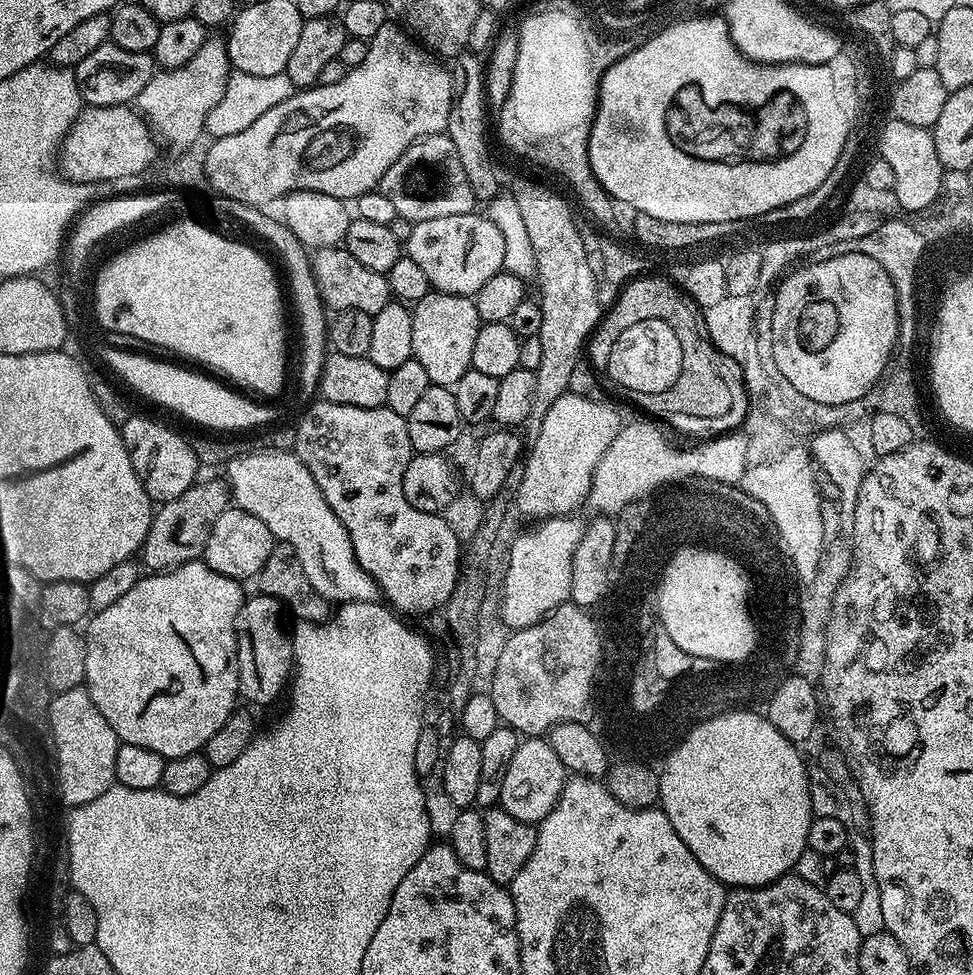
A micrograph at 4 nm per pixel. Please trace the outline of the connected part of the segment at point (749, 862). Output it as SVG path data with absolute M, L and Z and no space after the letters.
M737 714L734 718L724 720L712 720L710 726L702 727L697 735L691 738L687 745L680 747L680 752L672 755L672 764L663 774L661 779L659 807L664 809L670 818L670 826L678 830L678 838L686 842L690 854L702 862L702 866L715 880L732 888L761 888L767 884L773 884L778 878L789 875L795 869L798 858L808 846L808 831L812 821L811 792L808 785L809 765L802 755L801 749L791 744L774 726L766 719L757 720L751 714Z

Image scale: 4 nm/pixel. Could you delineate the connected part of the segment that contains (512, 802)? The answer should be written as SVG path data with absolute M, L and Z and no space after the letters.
M544 738L521 739L518 750L514 750L514 758L510 758L510 766L506 769L506 778L502 778L502 794L499 807L506 810L518 822L536 826L554 810L564 789L566 769L559 761L557 754L551 749L549 741Z

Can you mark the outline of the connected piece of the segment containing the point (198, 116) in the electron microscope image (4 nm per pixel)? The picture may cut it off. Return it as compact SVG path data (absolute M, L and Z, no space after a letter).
M209 38L190 62L184 66L153 71L150 82L142 86L142 94L134 102L135 111L144 117L152 135L161 145L185 150L205 135L204 119L222 102L226 82L234 69L228 60L228 45L223 39Z

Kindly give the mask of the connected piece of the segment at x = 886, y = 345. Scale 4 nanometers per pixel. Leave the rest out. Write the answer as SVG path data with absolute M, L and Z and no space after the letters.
M860 253L829 255L825 259L813 259L808 262L813 264L805 263L800 266L805 268L797 267L788 274L793 276L785 275L775 289L776 301L770 309L772 349L780 379L794 391L816 395L820 402L849 400L850 394L858 394L861 387L874 378L874 370L880 369L880 364L891 358L899 330L895 287L878 262Z

